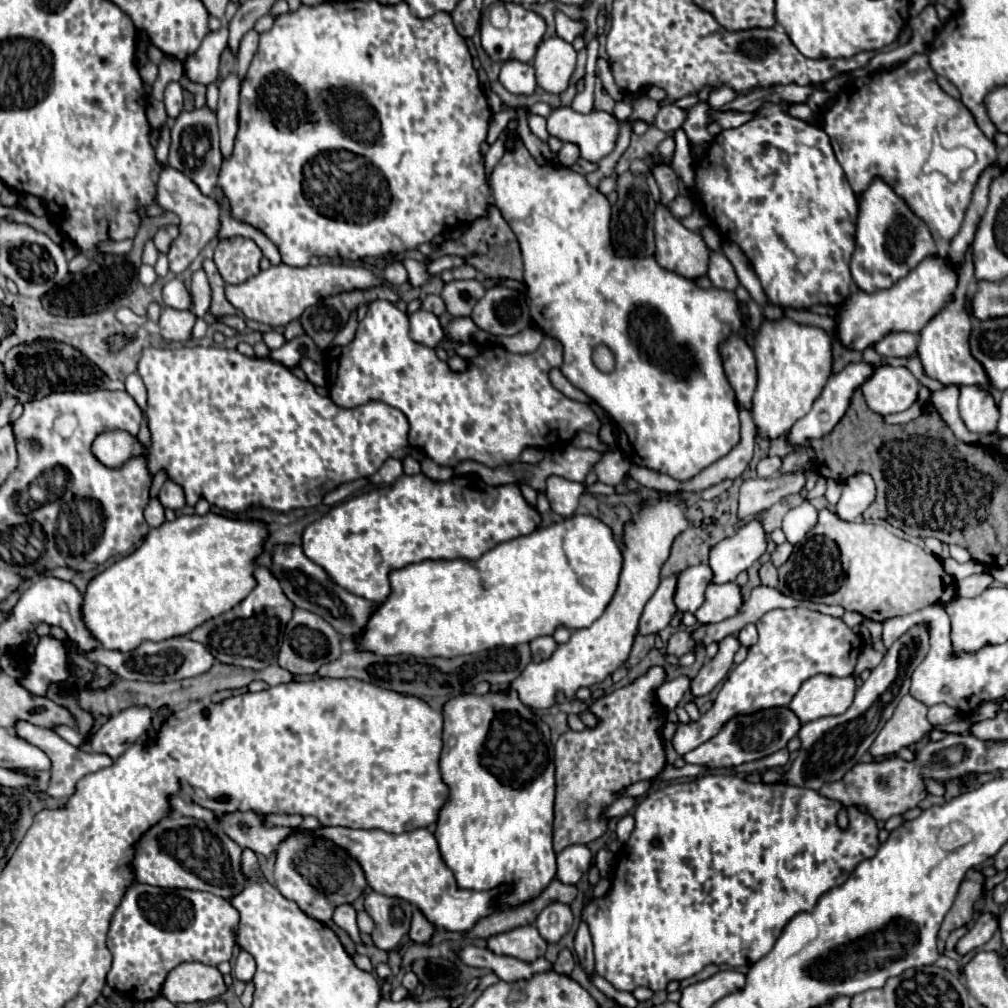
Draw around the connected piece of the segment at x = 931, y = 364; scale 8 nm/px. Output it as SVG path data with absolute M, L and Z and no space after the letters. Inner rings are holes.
M972 247L968 249L964 265L959 270L958 289L952 297L952 301L920 331L918 339L918 355L922 357L924 371L930 379L938 379L942 385L988 385L986 371L982 365L970 355L968 337L970 337L970 317L964 311L964 299L966 299L966 287L974 279L974 265L972 259Z

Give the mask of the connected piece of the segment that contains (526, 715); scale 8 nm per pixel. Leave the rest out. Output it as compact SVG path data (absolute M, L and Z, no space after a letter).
M502 691L502 693L486 693L482 697L478 695L458 695L450 699L444 705L444 749L440 757L440 771L442 771L442 781L448 785L448 797L444 807L438 813L438 827L436 827L436 841L440 845L440 853L444 863L452 869L458 887L460 889L474 889L474 891L490 891L490 889L500 889L510 885L508 891L498 893L494 897L494 907L496 909L514 909L524 903L534 901L544 893L544 889L552 883L556 877L556 853L552 849L552 821L554 821L554 747L550 743L550 729L548 725L532 713L530 707L522 705L518 695L514 691Z

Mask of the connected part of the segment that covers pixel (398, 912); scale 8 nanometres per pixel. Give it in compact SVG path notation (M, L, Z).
M368 893L364 909L374 919L372 941L378 949L394 949L410 929L412 905L400 897L386 897L380 893Z

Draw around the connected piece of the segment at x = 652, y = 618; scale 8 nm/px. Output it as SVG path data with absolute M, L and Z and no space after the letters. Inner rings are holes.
M674 573L670 577L664 577L660 581L656 593L650 597L650 601L646 603L644 613L640 617L638 631L642 635L658 633L658 631L662 631L670 623L672 615L676 613L676 605L674 605L676 583L678 583L678 573Z

